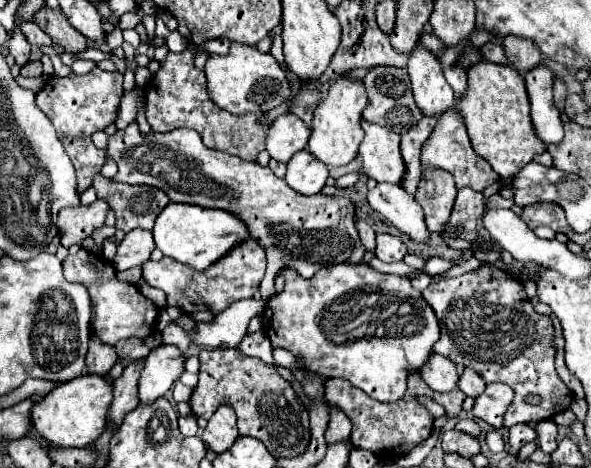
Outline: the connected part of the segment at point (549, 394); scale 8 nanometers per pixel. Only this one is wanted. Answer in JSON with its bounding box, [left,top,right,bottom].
[423,267,573,427]

